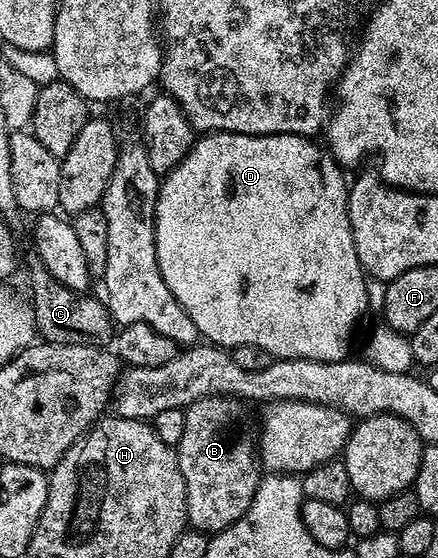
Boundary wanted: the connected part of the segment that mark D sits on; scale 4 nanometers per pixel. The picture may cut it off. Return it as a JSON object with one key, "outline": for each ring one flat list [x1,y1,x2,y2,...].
{"outline":[[208,132,203,136,197,137,196,143,192,145,187,156,169,174,163,175,160,191,156,197,156,255,158,256,158,268,162,272,162,280,166,280,170,292,174,292,178,304,182,304,182,308,190,316,190,320,194,320,194,324,200,329,201,335,209,343,221,348,254,344,254,348,266,348,266,352,270,352,273,359,305,358,306,360,318,360,319,362,343,362,349,357,348,349,352,346,352,329,356,326,356,317,363,312,364,305,369,304,370,297,367,290,366,275,360,266,358,252,354,248,354,236,350,228,350,216,348,215,349,183,346,178,344,182,345,171,323,145,320,145,321,147,315,146,312,142,315,141,311,137,302,134,222,134]]}

